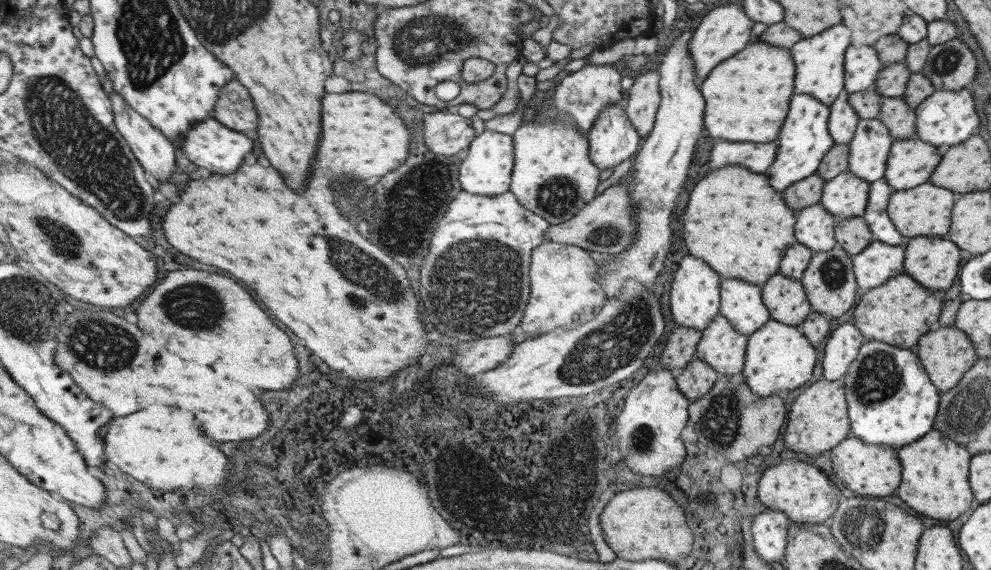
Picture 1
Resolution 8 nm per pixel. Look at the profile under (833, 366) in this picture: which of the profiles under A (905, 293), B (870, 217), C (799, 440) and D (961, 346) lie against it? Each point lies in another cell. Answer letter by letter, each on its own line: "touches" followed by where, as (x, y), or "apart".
A: touches (858, 330)
B: apart
C: touches (833, 379)
D: apart

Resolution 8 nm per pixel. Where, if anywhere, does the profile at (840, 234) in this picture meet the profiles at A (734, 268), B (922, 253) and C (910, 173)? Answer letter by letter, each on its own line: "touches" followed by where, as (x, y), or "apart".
A: apart
B: apart
C: apart

